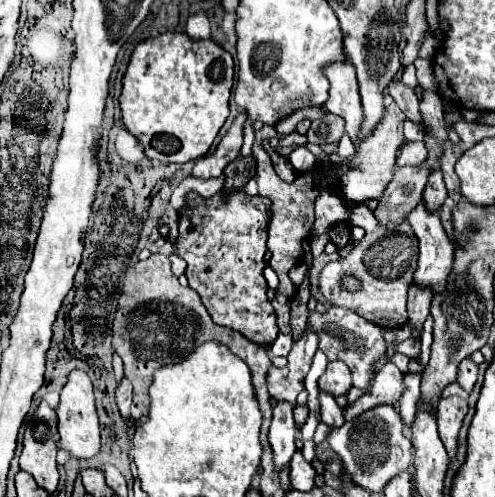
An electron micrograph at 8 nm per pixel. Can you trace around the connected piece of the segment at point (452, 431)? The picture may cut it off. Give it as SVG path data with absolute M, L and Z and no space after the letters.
M446 397L438 401L438 433L440 439L448 451L450 457L456 455L456 441L458 441L458 431L462 427L462 419L468 411L468 403L460 397Z

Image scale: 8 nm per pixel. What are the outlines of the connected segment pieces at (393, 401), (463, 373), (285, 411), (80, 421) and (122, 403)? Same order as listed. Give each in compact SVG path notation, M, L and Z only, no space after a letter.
M386 363L382 367L382 383L374 383L370 393L366 393L364 397L360 397L352 405L348 405L344 409L344 419L352 421L360 413L364 413L380 403L388 403L388 405L398 407L400 395L402 395L402 373L396 369L396 365Z
M468 357L464 359L460 365L458 365L458 383L466 389L466 391L472 391L474 383L476 383L476 375L478 375L478 365Z
M278 403L274 407L270 433L268 433L268 441L274 453L274 471L276 473L282 473L282 469L290 463L296 451L294 439L296 439L296 423L292 417L292 407Z
M74 369L68 375L68 383L60 391L60 405L56 409L58 413L58 447L66 449L70 455L78 459L90 459L100 451L100 427L98 427L98 415L94 407L94 391L92 391L92 381L90 377Z
M122 381L116 389L116 403L120 409L120 415L128 421L130 419L130 403L132 403L132 385L128 381Z

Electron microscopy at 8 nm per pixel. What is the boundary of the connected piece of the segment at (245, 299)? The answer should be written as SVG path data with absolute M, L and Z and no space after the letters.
M244 189L228 195L220 191L210 199L190 191L186 205L178 211L178 239L174 241L176 255L188 263L184 275L202 297L210 317L260 345L270 345L278 335L276 313L266 297L268 285L262 275L270 207L270 199L248 197Z

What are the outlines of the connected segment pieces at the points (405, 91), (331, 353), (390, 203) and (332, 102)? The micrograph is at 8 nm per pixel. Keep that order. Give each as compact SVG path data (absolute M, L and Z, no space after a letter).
M392 81L388 85L388 91L394 97L394 101L398 101L398 107L402 109L402 113L406 115L406 119L410 119L412 123L422 123L422 129L426 131L426 121L424 121L422 111L418 109L418 97L416 97L414 89L406 87L402 81L400 83Z
M330 307L324 315L318 311L312 311L308 317L308 323L316 333L320 333L320 343L318 349L328 357L328 361L342 359L350 371L352 371L352 383L358 389L368 389L370 387L370 373L372 373L372 363L386 353L386 343L382 341L380 327L358 317L356 313L344 309L344 307Z
M400 167L400 183L390 183L384 195L378 199L374 215L380 221L380 225L396 227L398 223L406 221L410 209L414 209L414 205L422 201L426 181L426 169Z
M348 59L336 61L324 67L324 75L328 77L330 83L330 97L324 103L324 107L330 113L346 119L346 133L350 135L352 141L356 141L358 125L362 121L362 105L354 65Z

